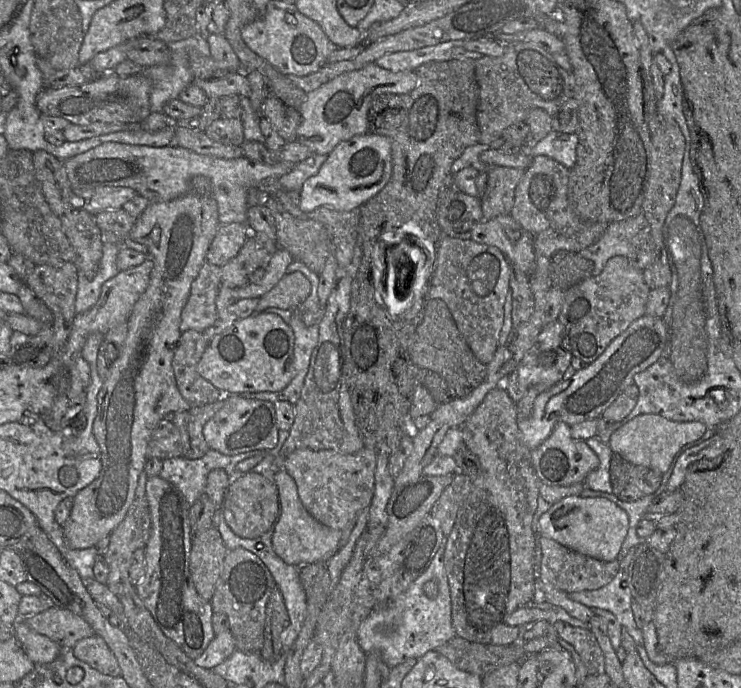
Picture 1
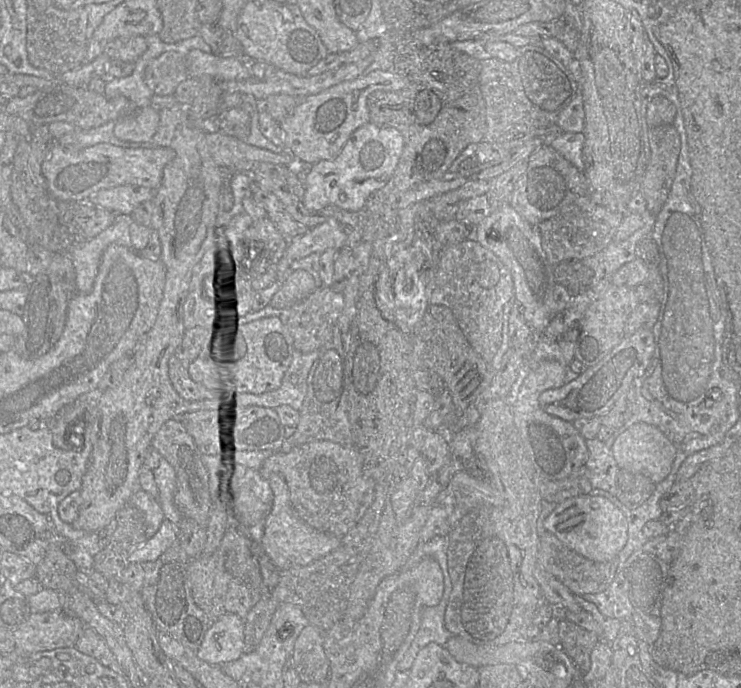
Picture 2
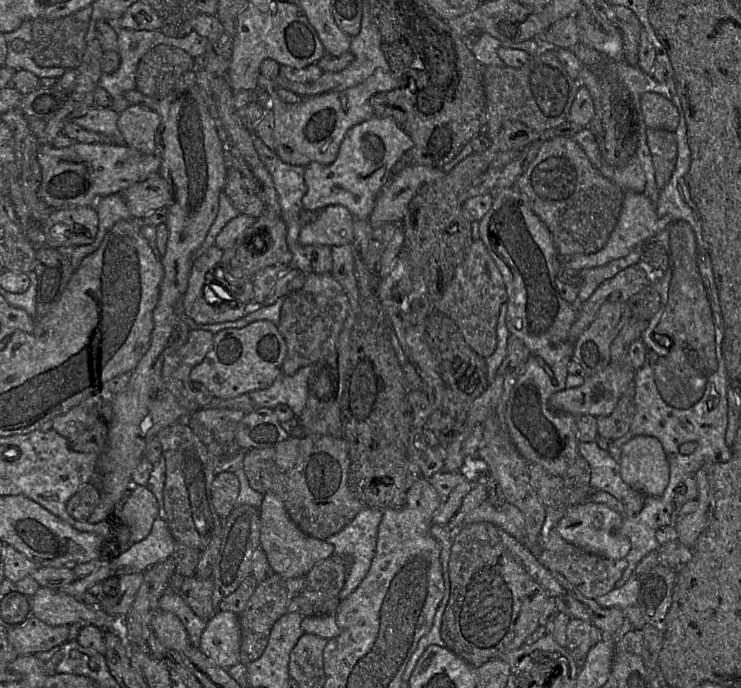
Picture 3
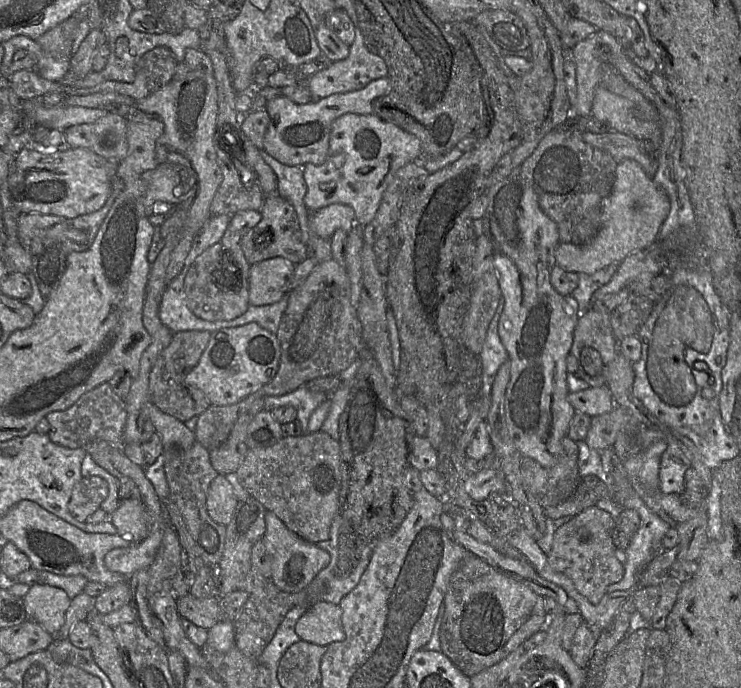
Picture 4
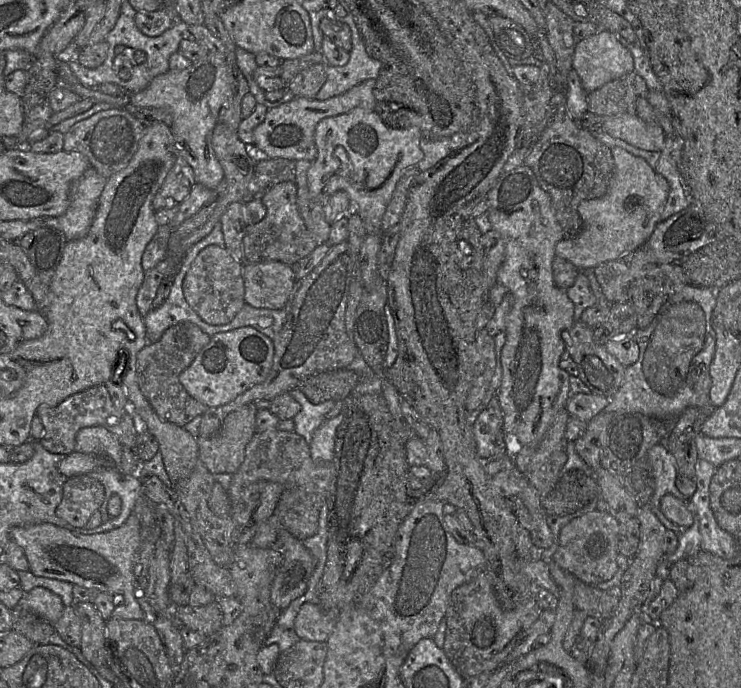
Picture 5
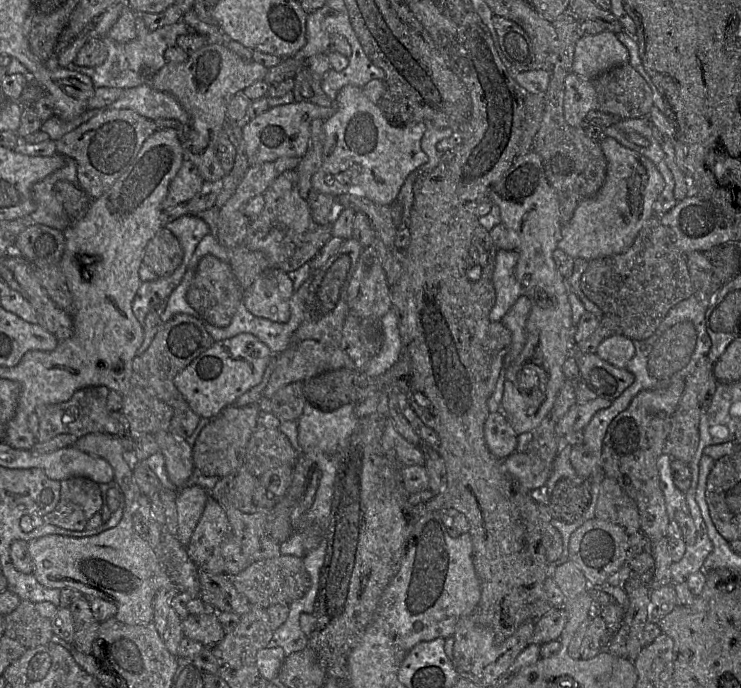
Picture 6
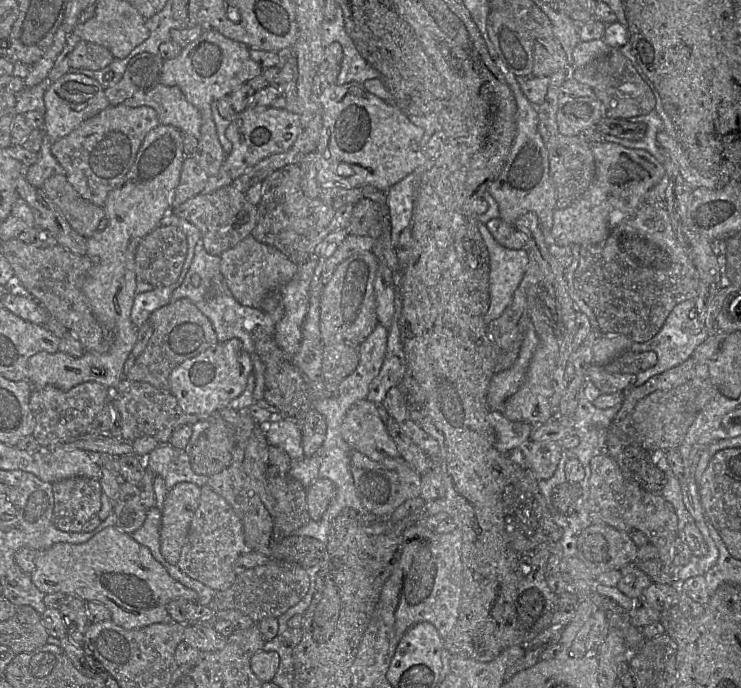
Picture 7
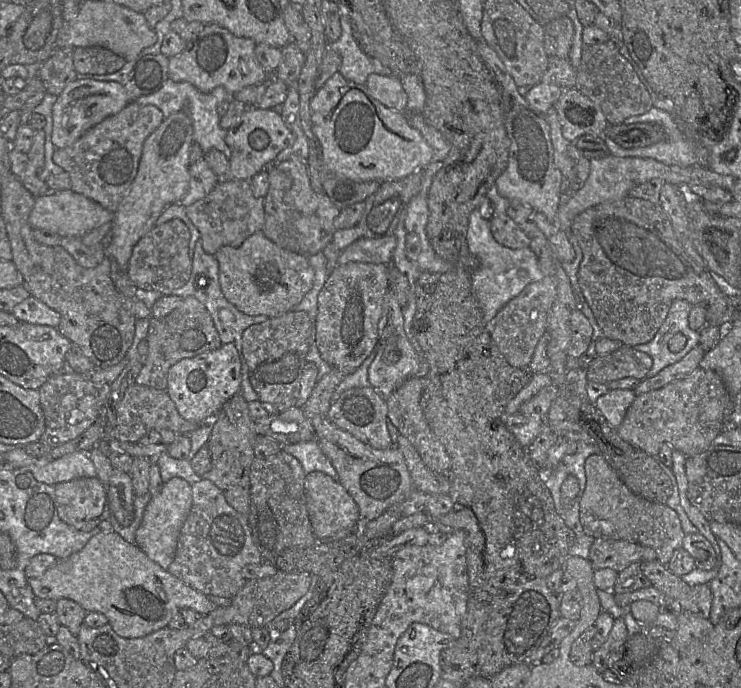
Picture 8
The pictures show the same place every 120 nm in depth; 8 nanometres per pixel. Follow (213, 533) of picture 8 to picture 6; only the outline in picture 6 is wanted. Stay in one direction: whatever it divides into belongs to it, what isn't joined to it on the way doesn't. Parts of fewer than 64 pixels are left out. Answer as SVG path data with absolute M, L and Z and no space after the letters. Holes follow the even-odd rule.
M208 494L201 518L195 527L186 553L199 570L224 574L221 547L231 535L231 526L222 506Z

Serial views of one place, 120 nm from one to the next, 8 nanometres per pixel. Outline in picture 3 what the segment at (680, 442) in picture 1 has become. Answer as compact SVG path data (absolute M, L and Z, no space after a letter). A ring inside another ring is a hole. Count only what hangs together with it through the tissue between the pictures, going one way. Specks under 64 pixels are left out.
M639 435L625 443L619 468L625 483L644 496L660 497L669 481L669 463L656 437Z

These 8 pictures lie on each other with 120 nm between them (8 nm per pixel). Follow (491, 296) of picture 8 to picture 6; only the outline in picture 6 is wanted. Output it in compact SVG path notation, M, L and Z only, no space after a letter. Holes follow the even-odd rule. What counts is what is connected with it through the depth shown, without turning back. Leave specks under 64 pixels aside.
M497 250L493 272L496 301L490 311L490 321L501 322L516 300L524 295L524 288L516 279L515 267L519 259L517 250Z

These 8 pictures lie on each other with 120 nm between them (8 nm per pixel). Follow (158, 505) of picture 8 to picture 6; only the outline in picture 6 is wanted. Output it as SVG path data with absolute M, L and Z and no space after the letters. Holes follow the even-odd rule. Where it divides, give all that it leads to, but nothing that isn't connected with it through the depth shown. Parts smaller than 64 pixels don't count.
M199 485L182 487L176 496L178 519L177 539L186 547L204 511L208 492Z

